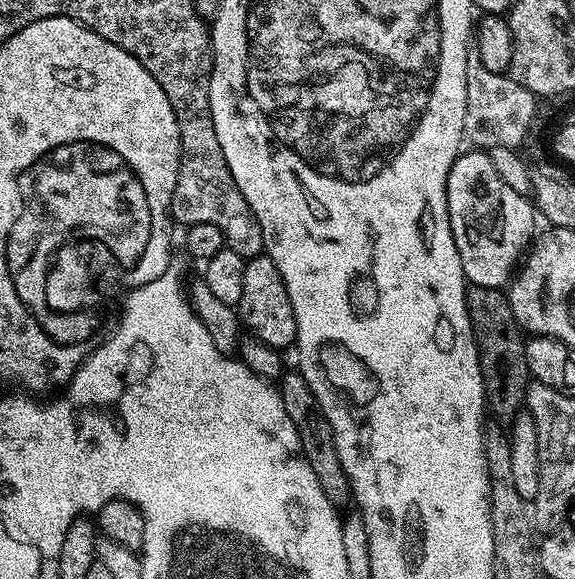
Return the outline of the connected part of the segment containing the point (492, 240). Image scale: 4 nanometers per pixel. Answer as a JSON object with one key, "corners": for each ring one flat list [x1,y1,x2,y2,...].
{"corners":[[468,150,457,156,448,175,446,198,450,230,454,234,454,246,458,246,458,258,462,258,465,281,503,289,518,261,533,243,532,231,538,221,533,201,527,195,515,193,494,170,487,153,482,150]]}

